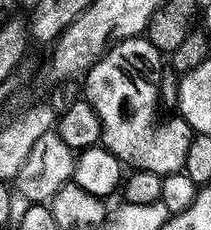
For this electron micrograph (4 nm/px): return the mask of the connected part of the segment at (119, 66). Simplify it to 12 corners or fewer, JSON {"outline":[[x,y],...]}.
{"outline":[[116,41],[83,77],[122,165],[184,169],[194,130],[157,124],[162,53]]}

